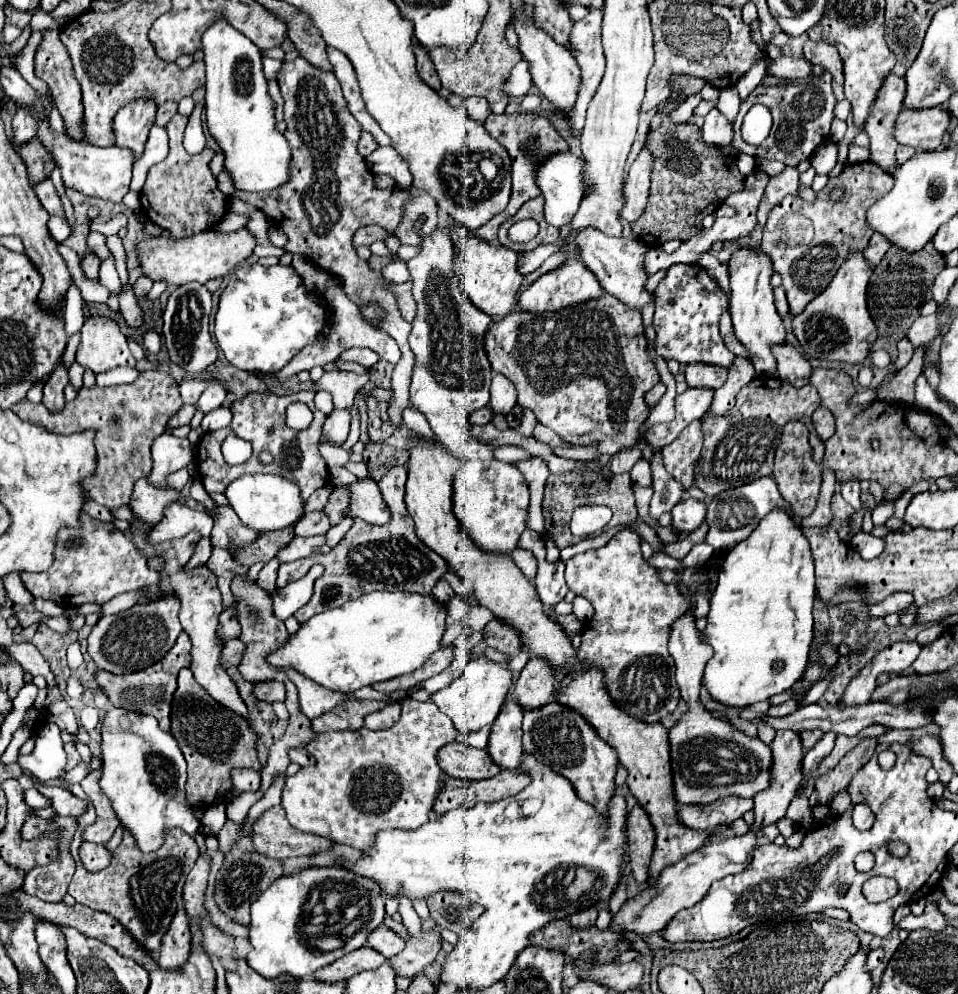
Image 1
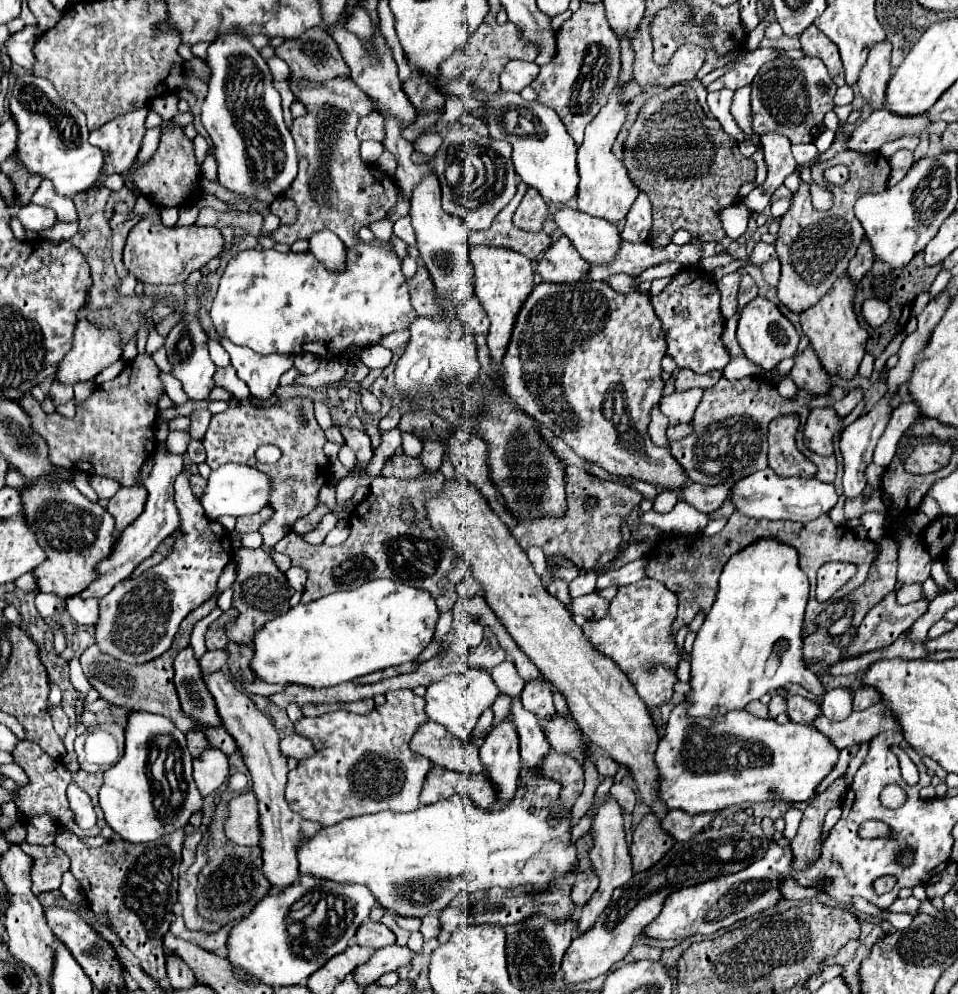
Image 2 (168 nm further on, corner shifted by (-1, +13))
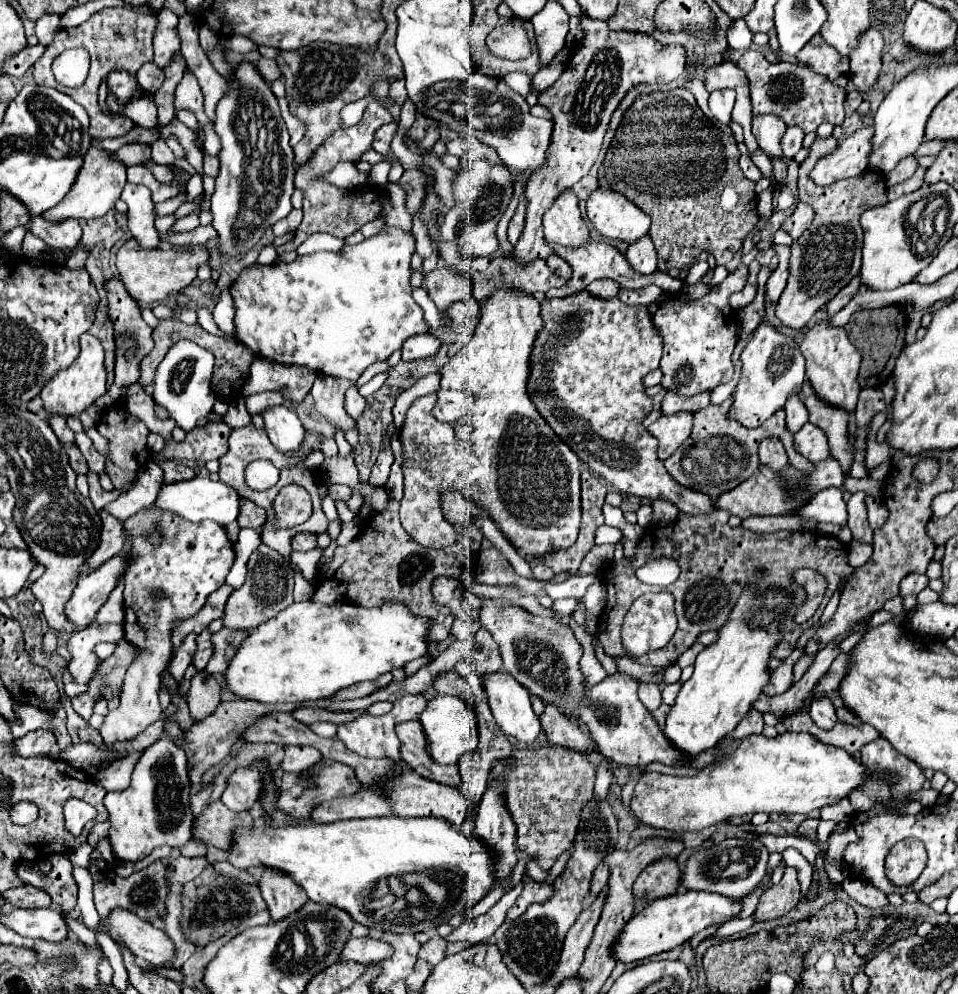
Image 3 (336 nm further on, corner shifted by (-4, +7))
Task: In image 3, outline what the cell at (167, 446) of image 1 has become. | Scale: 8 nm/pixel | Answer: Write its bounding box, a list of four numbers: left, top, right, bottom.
[65,553,127,627]

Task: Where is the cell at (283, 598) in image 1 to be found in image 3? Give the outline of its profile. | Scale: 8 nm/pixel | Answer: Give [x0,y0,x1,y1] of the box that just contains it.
[289,548,323,583]

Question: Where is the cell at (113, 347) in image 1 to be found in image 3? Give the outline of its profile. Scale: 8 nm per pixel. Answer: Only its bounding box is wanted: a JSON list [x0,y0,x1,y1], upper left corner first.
[41,333,105,417]

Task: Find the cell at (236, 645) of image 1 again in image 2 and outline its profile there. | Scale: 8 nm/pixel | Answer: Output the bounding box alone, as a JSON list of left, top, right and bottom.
[200,649,228,673]

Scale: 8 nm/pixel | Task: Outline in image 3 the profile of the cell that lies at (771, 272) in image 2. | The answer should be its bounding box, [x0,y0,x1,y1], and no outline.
[755,247,779,269]

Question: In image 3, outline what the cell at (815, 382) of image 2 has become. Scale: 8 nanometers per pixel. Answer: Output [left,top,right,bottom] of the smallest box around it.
[803,383,853,473]

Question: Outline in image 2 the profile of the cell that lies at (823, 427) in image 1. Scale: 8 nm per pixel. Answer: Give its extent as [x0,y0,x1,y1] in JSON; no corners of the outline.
[804,401,865,457]

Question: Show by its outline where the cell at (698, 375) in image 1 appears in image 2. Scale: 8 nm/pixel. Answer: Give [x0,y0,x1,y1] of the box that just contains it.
[676,369,722,391]

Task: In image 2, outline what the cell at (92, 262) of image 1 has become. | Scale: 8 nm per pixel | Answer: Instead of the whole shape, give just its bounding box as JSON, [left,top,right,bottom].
[49,380,74,406]

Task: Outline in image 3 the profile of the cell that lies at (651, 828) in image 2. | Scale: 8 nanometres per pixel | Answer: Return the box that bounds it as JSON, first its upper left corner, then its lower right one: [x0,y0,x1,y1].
[633,859,681,899]

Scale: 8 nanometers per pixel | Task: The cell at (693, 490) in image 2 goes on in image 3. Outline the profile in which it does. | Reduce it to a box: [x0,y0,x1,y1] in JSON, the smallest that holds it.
[715,459,845,519]

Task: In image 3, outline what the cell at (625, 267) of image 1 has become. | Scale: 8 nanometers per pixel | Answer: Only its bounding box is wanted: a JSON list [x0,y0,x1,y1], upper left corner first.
[543,189,589,247]

